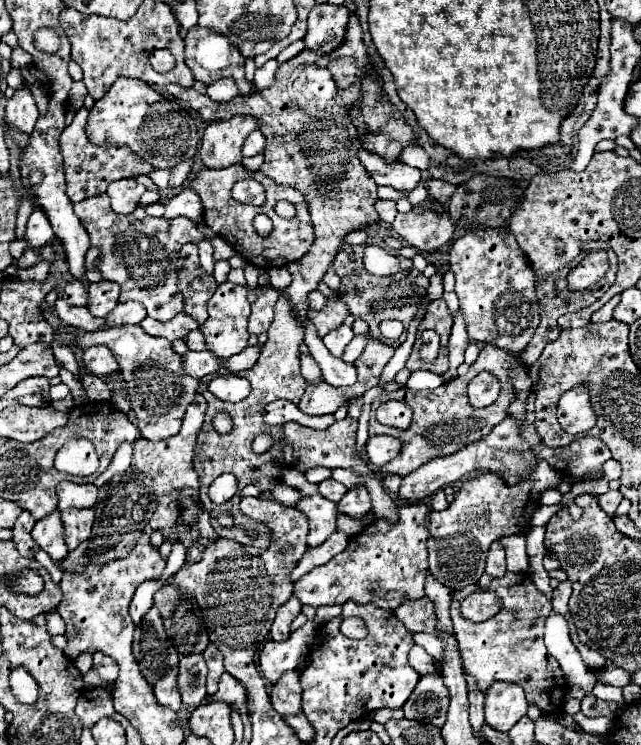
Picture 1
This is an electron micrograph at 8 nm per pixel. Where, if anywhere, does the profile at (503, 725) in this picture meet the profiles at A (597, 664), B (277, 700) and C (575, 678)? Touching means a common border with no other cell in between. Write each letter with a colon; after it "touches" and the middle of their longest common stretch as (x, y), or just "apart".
A: apart
B: apart
C: apart

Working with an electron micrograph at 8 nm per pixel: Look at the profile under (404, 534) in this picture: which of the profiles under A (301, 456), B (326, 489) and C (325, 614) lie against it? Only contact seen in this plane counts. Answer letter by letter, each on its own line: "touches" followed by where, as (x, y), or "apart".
A: touches (389, 519)
B: apart
C: touches (329, 604)

